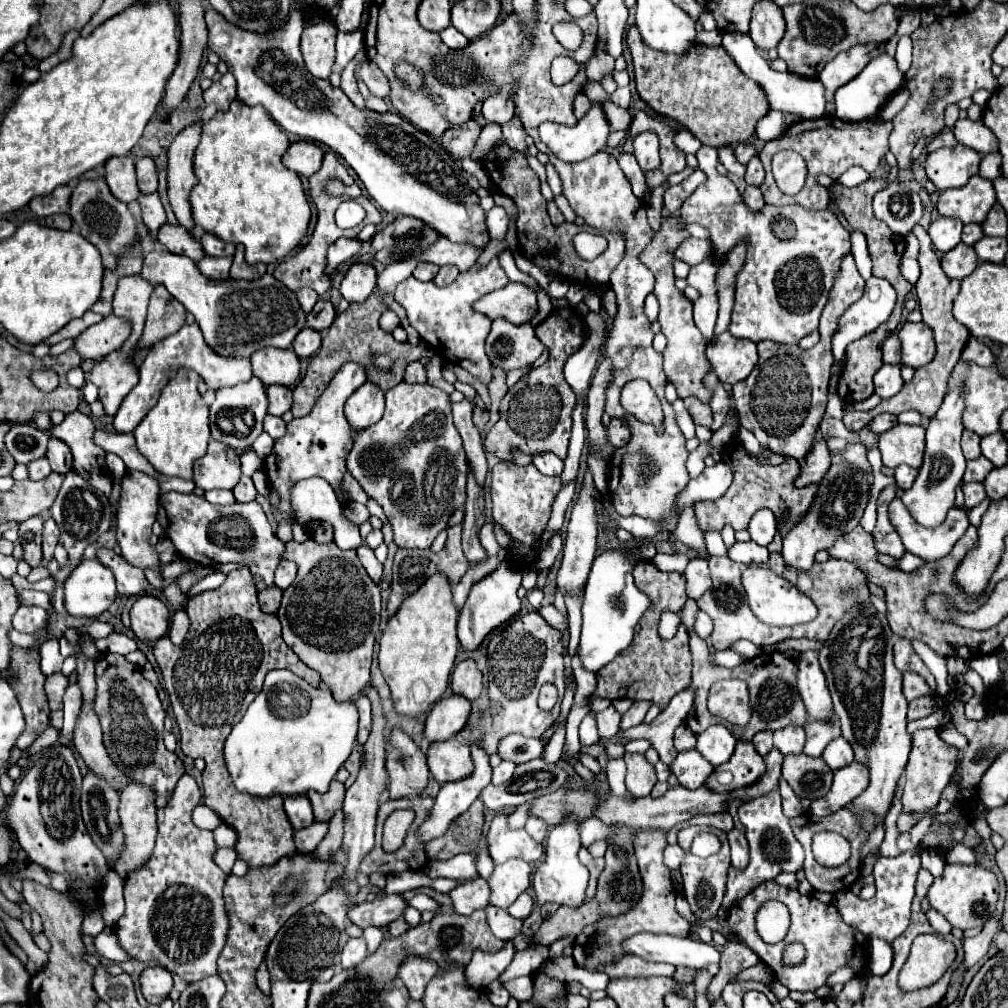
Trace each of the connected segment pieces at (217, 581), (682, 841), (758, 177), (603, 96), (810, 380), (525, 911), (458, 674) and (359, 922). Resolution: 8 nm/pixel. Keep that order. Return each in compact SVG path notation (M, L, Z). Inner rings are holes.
M214 571L211 575L201 579L199 583L195 584L187 596L195 596L207 590L214 590L221 586L226 579L226 574Z
M687 827L683 831L679 831L679 847L685 849L685 853L689 853L687 849L691 847L691 841L699 835L699 827Z
M753 157L749 163L747 163L747 173L745 173L745 181L747 185L761 185L765 179L765 171L763 171L763 165L759 161L759 157Z
M587 81L583 86L582 92L587 95L591 101L604 102L611 98L602 87L602 85L596 81Z
M847 255L841 263L835 287L829 293L829 301L821 313L818 327L820 339L815 347L801 349L797 345L781 345L775 341L757 343L759 361L747 379L733 385L733 399L741 427L749 429L769 451L793 459L803 459L809 453L827 405L827 385L831 365L835 361L831 353L831 337L841 315L863 295L863 287L865 281L861 279L851 255Z
M525 893L525 895L519 895L519 899L507 909L507 913L511 913L513 917L519 917L519 919L527 919L531 909L533 909L533 899L529 893Z
M473 659L459 661L451 673L451 689L469 701L475 701L483 691L483 673L477 669Z
M387 895L385 899L375 899L375 901L365 901L349 909L349 921L355 923L357 927L365 929L369 925L375 927L385 927L393 919L403 915L403 909L407 907L407 901L401 899L401 895Z

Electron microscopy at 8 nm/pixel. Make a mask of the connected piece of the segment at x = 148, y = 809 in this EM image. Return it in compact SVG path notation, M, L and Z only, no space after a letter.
M127 783L123 793L121 793L121 803L119 803L119 819L121 819L121 831L125 835L125 847L115 861L115 871L121 879L131 875L131 871L137 871L147 863L151 857L151 851L155 847L155 835L157 835L157 817L155 817L155 795L151 787L139 785L139 783Z

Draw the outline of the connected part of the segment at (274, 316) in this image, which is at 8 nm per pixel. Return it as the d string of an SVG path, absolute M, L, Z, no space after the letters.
M153 249L143 259L141 275L153 285L163 285L177 301L181 301L185 309L195 317L205 343L223 357L251 357L251 353L263 347L287 349L291 347L295 335L305 327L305 313L301 311L295 293L283 287L283 283L279 283L269 273L253 281L213 281L203 277L191 259Z

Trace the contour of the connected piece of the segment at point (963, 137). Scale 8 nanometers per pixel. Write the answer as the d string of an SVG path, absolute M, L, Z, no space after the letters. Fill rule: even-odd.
M959 119L953 127L953 133L957 141L965 147L975 149L981 155L997 151L997 139L991 135L991 131L983 125L983 121L971 121L971 119Z

